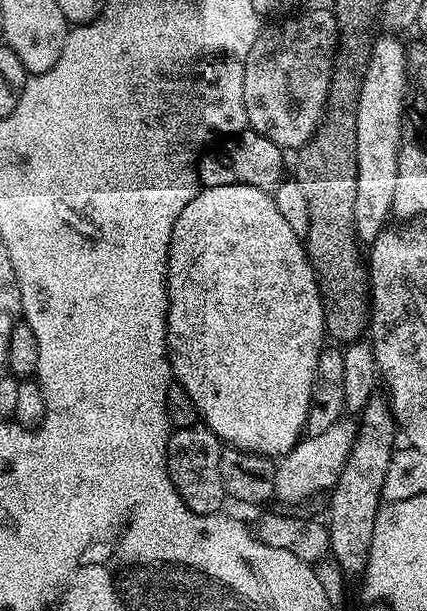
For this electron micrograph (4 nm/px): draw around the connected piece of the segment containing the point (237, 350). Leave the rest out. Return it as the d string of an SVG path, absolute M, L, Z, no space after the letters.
M228 184L227 186L207 186L199 189L198 195L184 207L184 212L180 212L180 216L176 216L176 224L172 228L172 240L170 241L170 252L166 255L166 295L170 303L168 304L168 312L166 313L166 349L170 356L170 369L173 377L176 379L177 385L184 388L184 392L188 392L188 396L192 396L192 404L196 404L198 409L198 417L201 421L220 439L227 447L235 450L247 450L253 454L265 454L271 460L277 460L283 454L287 454L292 447L300 441L306 429L306 417L310 411L310 397L312 396L312 388L314 387L314 373L318 367L318 357L321 356L324 349L324 341L327 337L326 321L324 320L324 308L322 307L322 294L318 291L318 281L314 275L314 269L310 267L310 258L306 254L306 248L303 239L296 236L296 232L292 232L292 228L288 228L288 223L284 221L284 216L280 216L280 212L276 209L273 193L261 190L255 186L248 184Z

